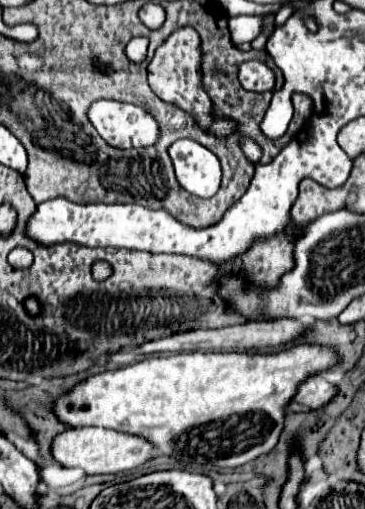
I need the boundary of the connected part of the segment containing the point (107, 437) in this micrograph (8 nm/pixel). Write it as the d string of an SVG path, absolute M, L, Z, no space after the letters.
M78 427L78 429L66 429L58 433L52 439L50 453L62 467L80 467L84 469L86 475L106 475L106 473L130 471L146 463L152 457L154 447L136 435L128 435L112 429L100 429L100 427Z

